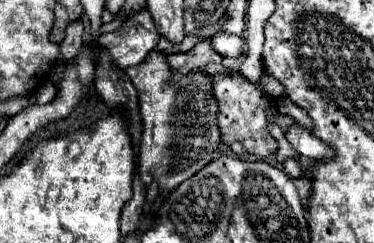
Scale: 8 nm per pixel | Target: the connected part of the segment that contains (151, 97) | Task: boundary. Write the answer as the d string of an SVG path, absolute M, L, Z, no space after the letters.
M157 50L149 52L145 62L125 72L139 94L139 110L141 110L141 122L143 122L143 136L141 136L141 146L139 146L139 166L141 166L139 176L145 182L151 182L155 178L161 190L171 192L181 182L185 182L195 172L199 172L203 166L215 160L215 154L219 148L219 130L215 124L217 102L211 90L211 76L209 74L189 74L181 82L173 82L171 68L165 60L165 54Z

